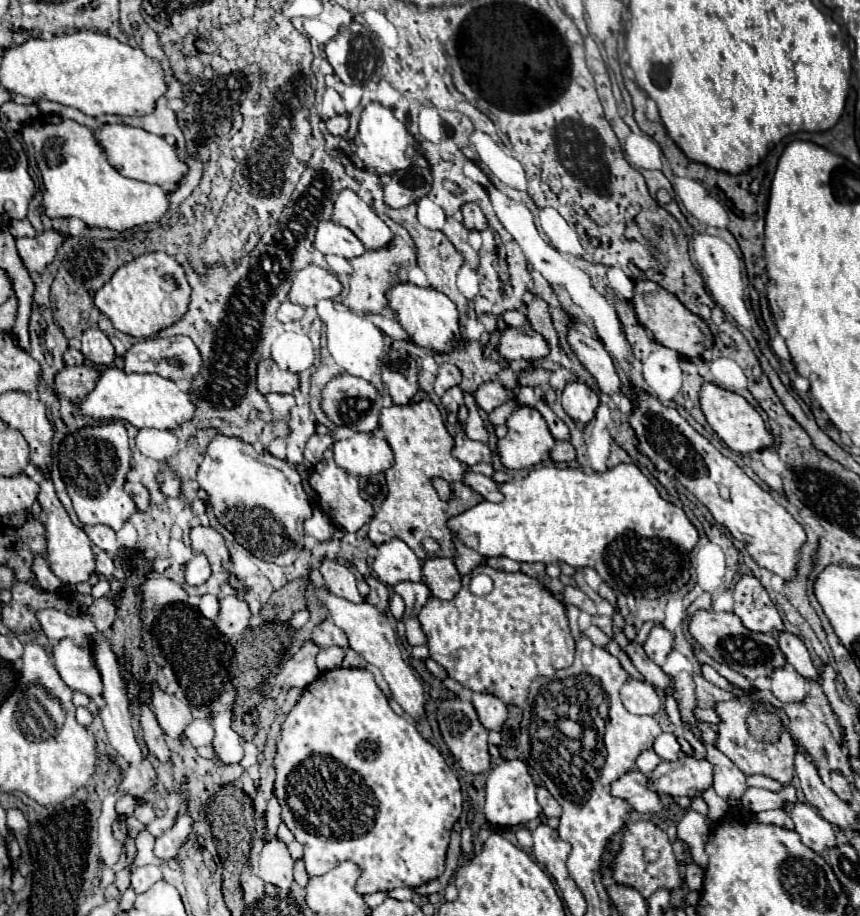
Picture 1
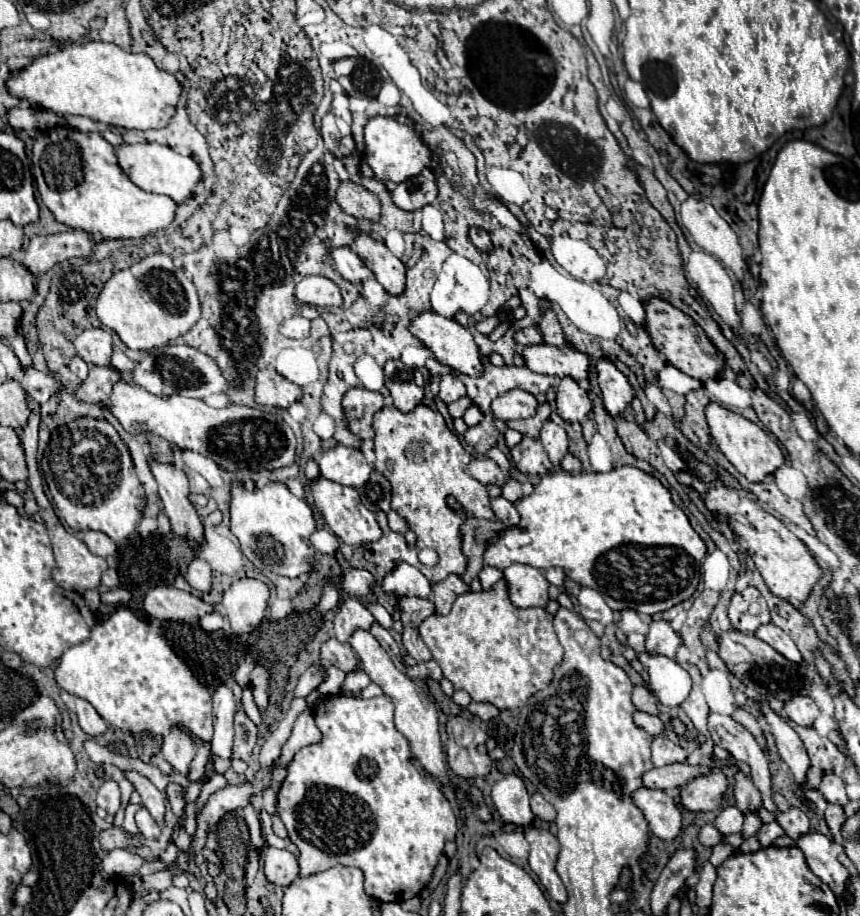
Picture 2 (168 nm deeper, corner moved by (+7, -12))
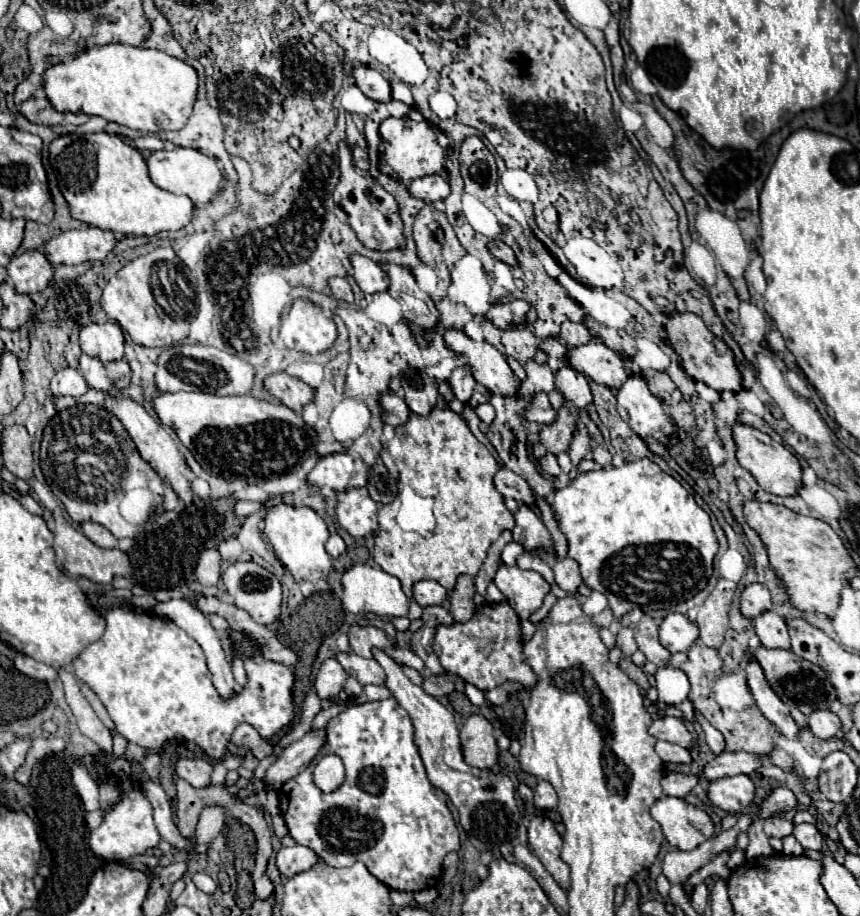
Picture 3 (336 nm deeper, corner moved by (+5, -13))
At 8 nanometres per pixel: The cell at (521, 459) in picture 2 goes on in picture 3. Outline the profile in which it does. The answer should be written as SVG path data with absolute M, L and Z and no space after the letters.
M546 453L544 457L540 457L540 459L538 459L538 463L540 463L540 467L542 467L544 475L558 477L558 475L562 473L562 471L560 471L560 467L558 467L558 463L556 463L556 457L554 457L552 453Z

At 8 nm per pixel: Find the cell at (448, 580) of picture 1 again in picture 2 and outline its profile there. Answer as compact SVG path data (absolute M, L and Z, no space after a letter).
M448 576L446 580L434 584L434 590L432 590L432 602L436 604L436 612L438 614L450 614L450 608L454 604L454 600L460 596L460 594L466 594L470 592L470 586L464 584L464 580L460 576Z

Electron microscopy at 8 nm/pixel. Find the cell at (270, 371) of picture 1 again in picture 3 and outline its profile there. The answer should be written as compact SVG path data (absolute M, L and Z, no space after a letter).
M274 373L264 377L264 389L272 397L282 401L288 409L294 409L294 411L302 409L302 405L306 405L314 397L312 387L308 387L304 381L290 377L286 373Z

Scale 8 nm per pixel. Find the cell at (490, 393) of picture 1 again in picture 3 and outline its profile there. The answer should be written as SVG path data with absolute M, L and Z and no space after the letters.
M536 393L522 409L522 417L534 423L552 423L556 419L556 409L548 401L548 393Z

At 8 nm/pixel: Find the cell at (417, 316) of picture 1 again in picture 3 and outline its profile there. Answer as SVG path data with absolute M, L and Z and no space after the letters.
M444 329L444 343L456 355L464 355L472 367L474 379L490 393L516 395L518 379L506 363L506 357L486 341L474 341L460 329Z

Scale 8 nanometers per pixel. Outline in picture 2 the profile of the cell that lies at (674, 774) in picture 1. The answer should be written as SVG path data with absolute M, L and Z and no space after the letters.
M716 768L710 774L698 776L690 784L686 784L686 788L682 788L680 792L680 798L688 810L708 812L722 806L728 786L730 786L730 780L720 768Z

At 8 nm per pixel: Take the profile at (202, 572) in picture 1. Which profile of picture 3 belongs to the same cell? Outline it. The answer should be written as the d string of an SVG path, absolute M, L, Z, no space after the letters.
M216 549L204 551L200 555L196 569L194 569L194 575L196 575L196 581L204 587L212 587L218 583L218 579L220 579L220 555Z

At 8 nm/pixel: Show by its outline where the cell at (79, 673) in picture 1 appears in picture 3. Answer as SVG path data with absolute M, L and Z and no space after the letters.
M114 607L106 615L106 633L86 647L72 663L74 675L86 683L102 701L106 711L110 713L110 719L114 721L120 735L124 735L130 743L136 743L144 749L160 749L164 741L194 741L200 745L210 757L220 759L226 755L226 745L230 741L232 731L240 723L250 723L258 729L258 733L268 739L280 729L284 729L294 713L292 713L292 685L294 675L292 669L274 663L274 661L254 661L246 659L244 669L248 675L248 685L232 699L222 701L212 685L212 675L206 667L204 651L202 647L176 623L170 619L156 619L150 615L144 615L129 611L124 607Z

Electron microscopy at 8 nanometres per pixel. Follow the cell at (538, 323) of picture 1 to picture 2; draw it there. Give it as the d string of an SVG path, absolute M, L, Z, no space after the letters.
M546 312L546 314L538 320L538 328L540 328L546 344L552 344L552 346L564 346L564 344L566 344L562 326L560 326L560 322L558 322L558 318L556 318L554 312Z

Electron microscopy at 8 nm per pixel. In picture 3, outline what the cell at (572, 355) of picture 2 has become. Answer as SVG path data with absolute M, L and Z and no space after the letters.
M590 341L586 345L572 347L568 349L566 359L572 369L608 387L618 389L630 375L622 365L622 357L616 355L612 349L608 349L604 343Z

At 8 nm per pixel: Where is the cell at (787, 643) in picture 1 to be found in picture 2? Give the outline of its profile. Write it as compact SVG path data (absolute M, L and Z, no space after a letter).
M772 622L760 626L760 628L754 632L754 636L760 638L760 640L764 640L766 644L770 644L774 650L778 650L782 656L790 658L792 662L802 664L802 654L798 652L798 648L796 648L796 644L792 642L792 638L790 638L782 628L774 626Z

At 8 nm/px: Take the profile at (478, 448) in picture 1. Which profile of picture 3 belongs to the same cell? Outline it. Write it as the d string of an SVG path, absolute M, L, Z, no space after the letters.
M500 467L496 471L496 475L494 475L494 487L504 497L512 497L512 499L516 499L520 503L534 505L534 497L532 497L532 491L530 491L528 483L522 477L518 477L516 473L512 473L510 469Z

